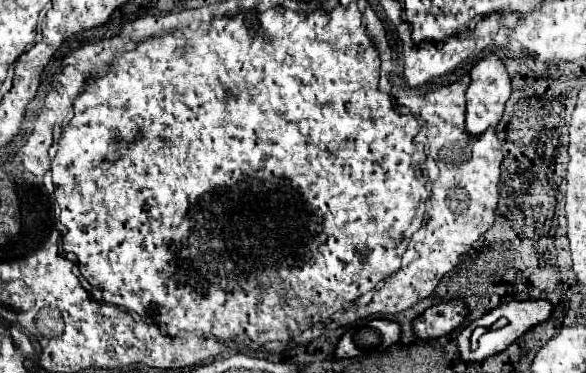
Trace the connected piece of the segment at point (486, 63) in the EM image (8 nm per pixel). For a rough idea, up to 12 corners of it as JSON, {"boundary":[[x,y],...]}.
{"boundary":[[496,54],[470,72],[466,130],[496,126],[510,98],[510,76]]}

